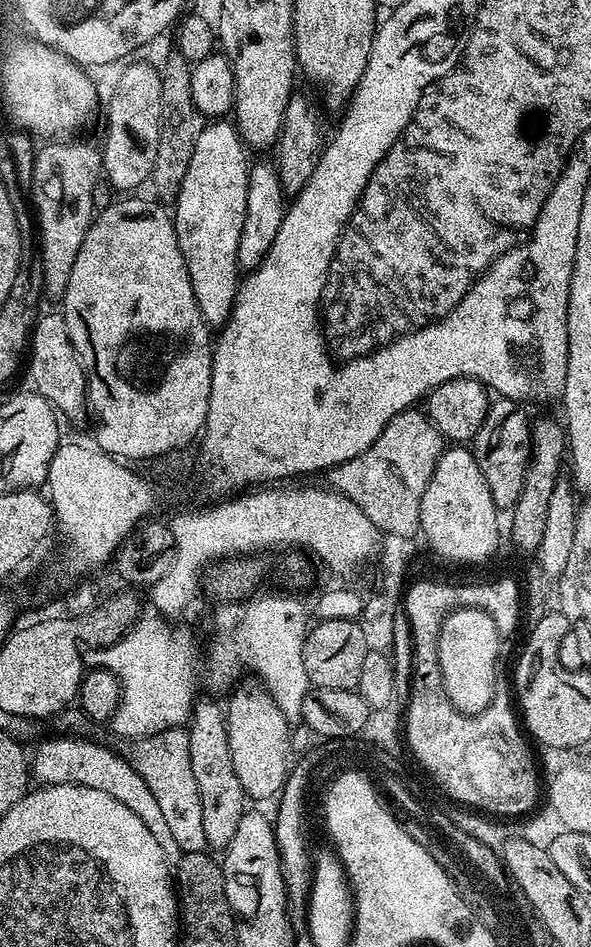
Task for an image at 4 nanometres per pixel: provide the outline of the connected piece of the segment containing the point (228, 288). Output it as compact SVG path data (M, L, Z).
M216 118L205 123L198 142L194 142L194 155L186 169L186 178L174 198L174 223L178 246L190 274L190 286L194 286L194 298L202 318L210 326L223 326L232 317L232 307L236 301L238 287L238 238L242 234L242 222L246 222L246 186L250 167L249 149L246 147L235 123L224 118Z

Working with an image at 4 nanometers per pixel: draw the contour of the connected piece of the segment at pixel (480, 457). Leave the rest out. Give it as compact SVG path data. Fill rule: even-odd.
M493 399L476 439L470 444L478 462L478 470L482 470L482 478L486 478L486 486L490 486L490 494L500 510L511 509L519 498L523 476L532 454L530 417L520 408L523 407L517 401Z

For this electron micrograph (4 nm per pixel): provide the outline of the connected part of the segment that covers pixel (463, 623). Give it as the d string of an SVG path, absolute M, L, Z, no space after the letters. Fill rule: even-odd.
M476 608L454 609L442 622L441 636L438 638L438 662L441 664L442 682L445 684L446 696L456 710L466 715L476 715L486 710L495 694L496 676L498 667L496 659L500 656L502 637L495 629L489 613Z

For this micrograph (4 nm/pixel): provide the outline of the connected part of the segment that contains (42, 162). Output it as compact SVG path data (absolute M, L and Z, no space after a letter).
M56 138L44 149L35 153L33 172L30 181L30 200L34 205L34 220L38 225L38 244L40 240L40 264L44 267L44 288L56 298L63 297L66 286L70 282L70 270L74 270L74 258L78 258L78 250L82 250L82 238L86 238L86 230L94 219L94 186L102 180L102 152L99 147L87 144L76 138Z

